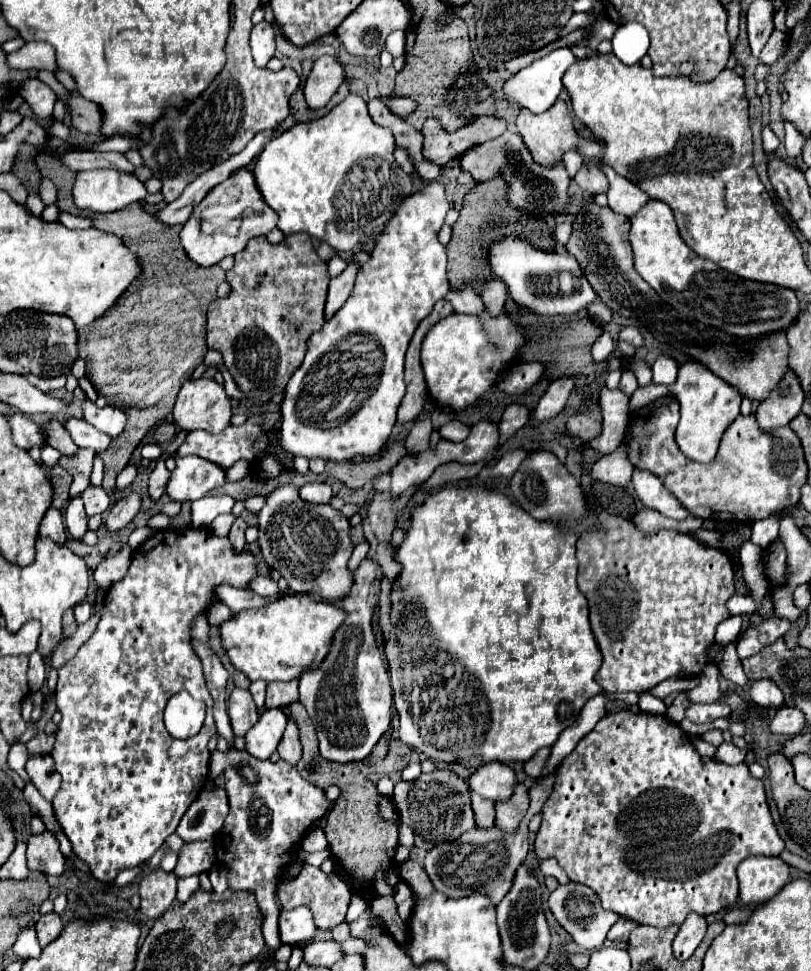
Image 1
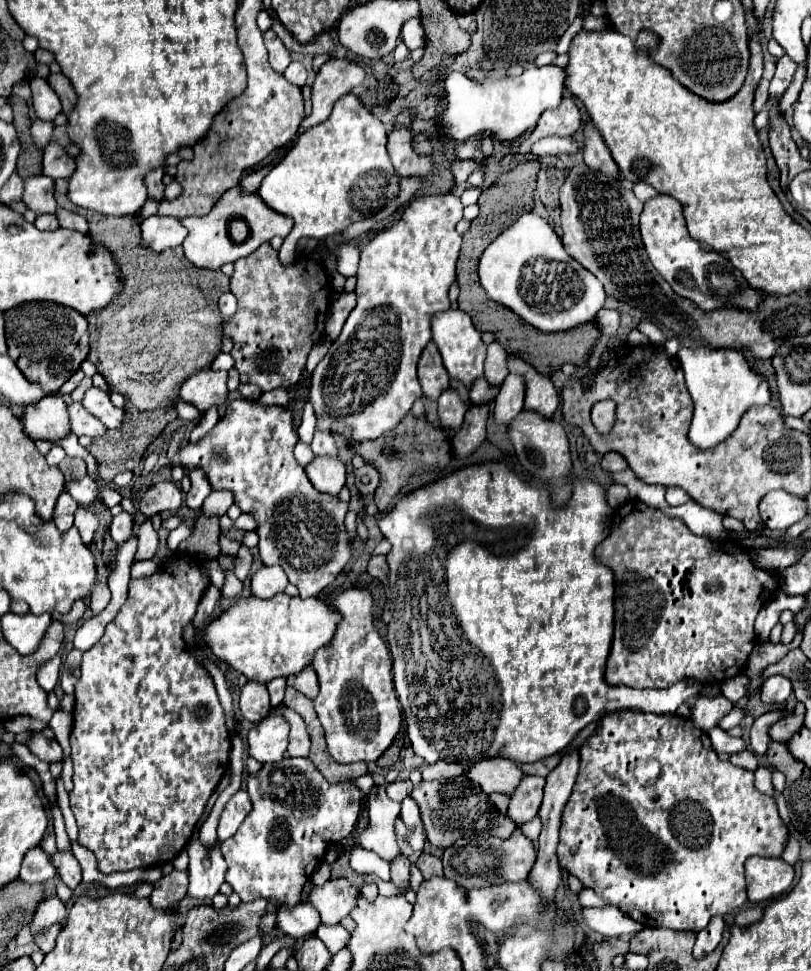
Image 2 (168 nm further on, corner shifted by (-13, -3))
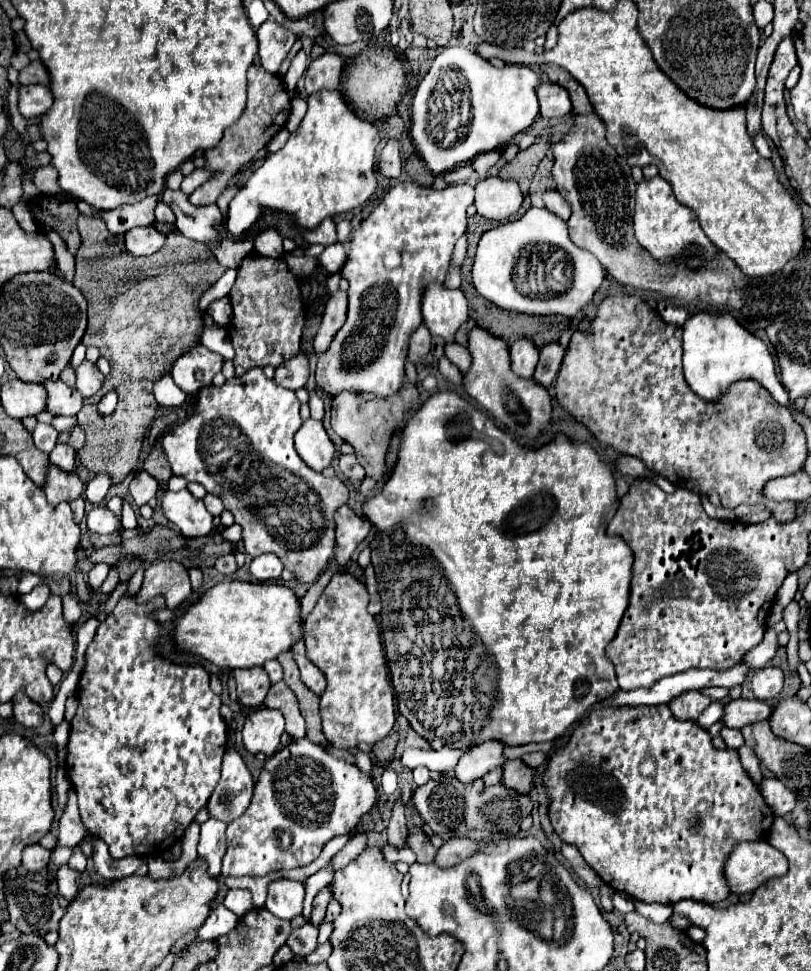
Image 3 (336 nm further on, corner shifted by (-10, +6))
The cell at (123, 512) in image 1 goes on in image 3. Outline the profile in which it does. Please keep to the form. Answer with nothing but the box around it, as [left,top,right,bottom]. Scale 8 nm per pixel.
[87,506,117,534]

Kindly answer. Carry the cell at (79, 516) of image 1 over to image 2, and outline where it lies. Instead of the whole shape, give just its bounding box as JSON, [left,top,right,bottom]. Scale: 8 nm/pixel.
[68,477,98,505]

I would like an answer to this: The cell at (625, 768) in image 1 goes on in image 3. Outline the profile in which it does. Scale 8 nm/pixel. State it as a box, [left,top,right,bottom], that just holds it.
[543,704,775,904]

